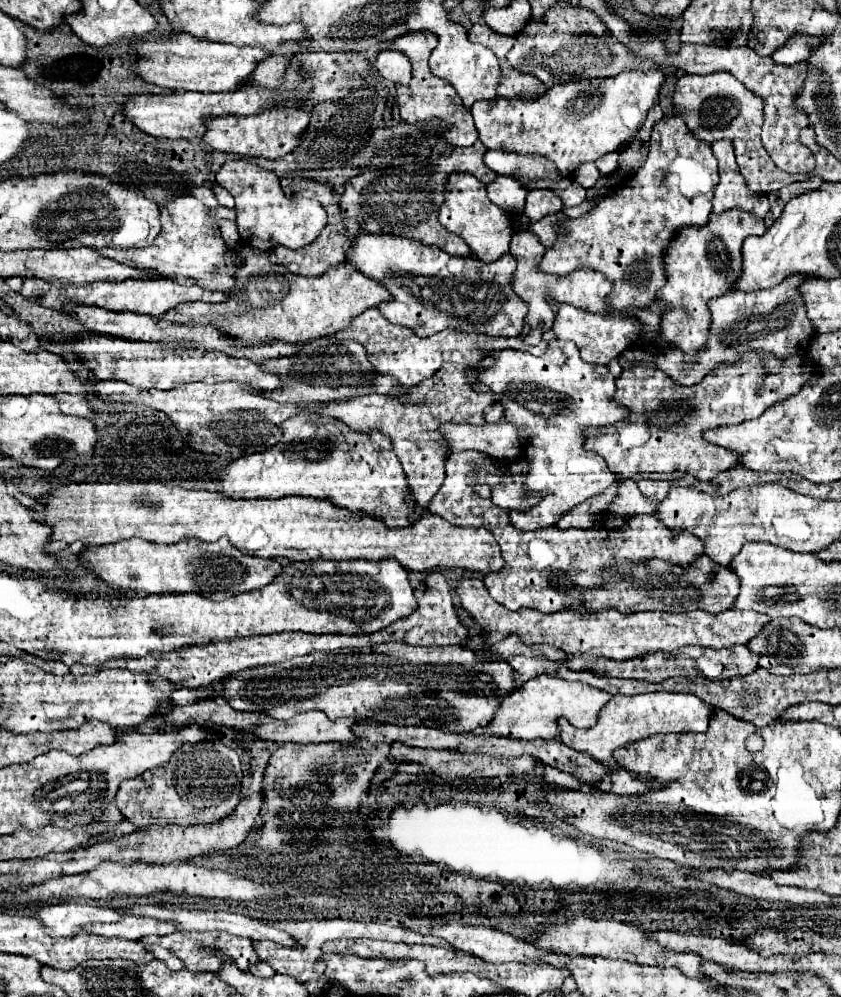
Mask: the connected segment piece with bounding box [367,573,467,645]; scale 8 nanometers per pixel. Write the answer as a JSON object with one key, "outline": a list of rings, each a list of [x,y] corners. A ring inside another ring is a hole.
{"outline":[[[431,573],[415,589],[415,597],[417,597],[417,609],[409,617],[403,617],[391,623],[391,627],[385,627],[383,631],[375,635],[367,635],[367,641],[371,645],[389,643],[389,641],[401,641],[401,643],[411,643],[411,645],[461,645],[463,639],[467,637],[467,629],[461,625],[461,621],[455,615],[455,609],[451,603],[451,587],[447,583],[447,577],[443,573]],[[437,633],[441,637],[433,639]]]}

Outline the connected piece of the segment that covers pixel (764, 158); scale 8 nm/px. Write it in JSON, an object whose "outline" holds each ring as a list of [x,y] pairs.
{"outline":[[[759,137],[751,141],[735,141],[735,157],[737,165],[741,165],[741,175],[753,191],[767,195],[789,183],[789,175],[771,161],[767,151],[763,151]]]}

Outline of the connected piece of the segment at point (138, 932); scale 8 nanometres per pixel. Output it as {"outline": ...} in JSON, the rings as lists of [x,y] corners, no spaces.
{"outline":[[[125,915],[117,923],[101,923],[93,925],[89,929],[91,933],[99,933],[103,937],[123,937],[123,939],[141,939],[145,935],[167,935],[175,931],[175,923],[169,921],[157,921],[151,917],[137,917],[137,915]]]}

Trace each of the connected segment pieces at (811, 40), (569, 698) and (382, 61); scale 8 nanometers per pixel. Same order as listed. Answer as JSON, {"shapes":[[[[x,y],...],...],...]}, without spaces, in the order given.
{"shapes":[[[[795,35],[787,41],[785,47],[781,47],[779,51],[775,51],[773,59],[777,63],[783,63],[783,65],[795,65],[799,61],[807,61],[807,55],[811,55],[811,51],[815,47],[819,47],[821,39],[819,37],[801,37],[801,35]]],[[[541,675],[527,681],[523,687],[509,693],[501,705],[497,707],[489,725],[477,729],[483,735],[511,735],[515,739],[557,739],[557,719],[565,717],[575,727],[591,727],[595,725],[599,709],[613,695],[603,693],[595,687],[589,687],[581,681],[565,681],[561,677]]],[[[383,49],[377,55],[377,71],[383,79],[393,83],[409,83],[411,81],[411,63],[407,55],[397,49]]]]}

